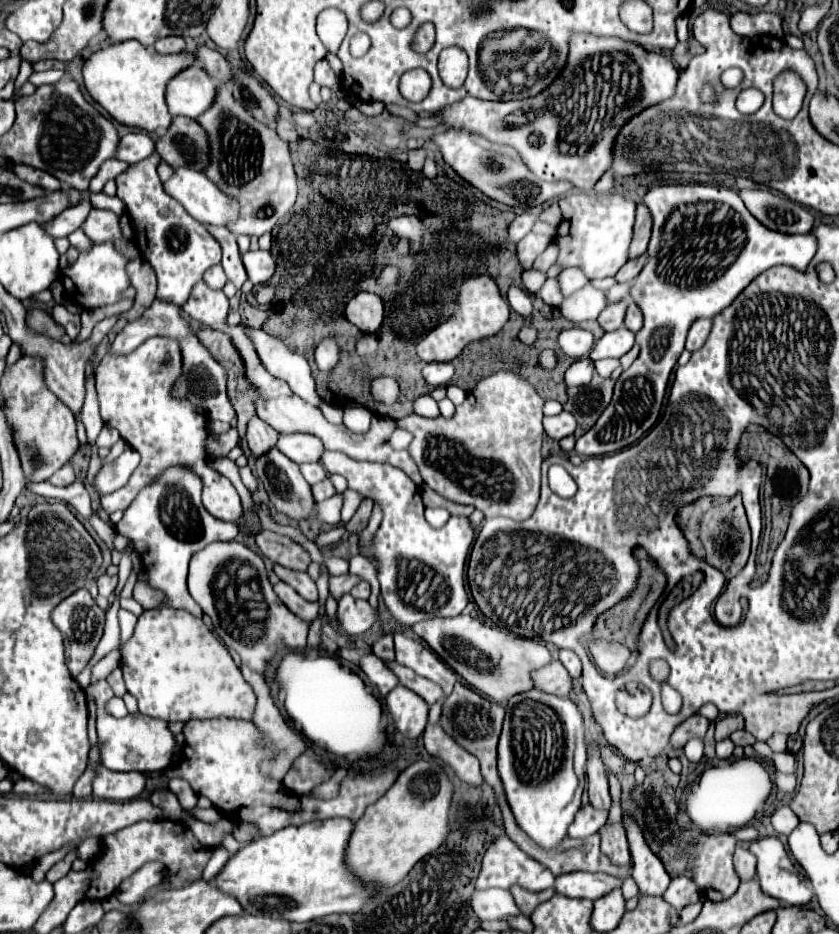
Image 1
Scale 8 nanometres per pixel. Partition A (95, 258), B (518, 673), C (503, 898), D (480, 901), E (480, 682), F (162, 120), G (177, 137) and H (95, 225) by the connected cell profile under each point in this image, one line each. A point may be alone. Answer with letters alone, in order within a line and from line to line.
A
B E
C D
F
G
H

